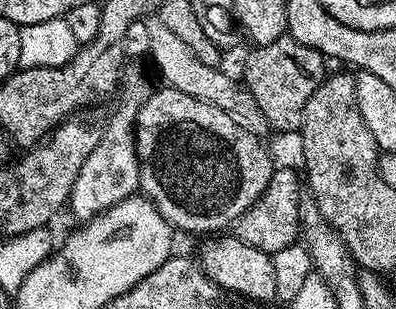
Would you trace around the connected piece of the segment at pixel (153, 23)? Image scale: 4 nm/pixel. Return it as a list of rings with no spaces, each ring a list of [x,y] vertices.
[[[156,17],[147,18],[146,24],[150,40],[148,59],[158,66],[158,71],[162,74],[161,82],[165,86],[180,93],[188,93],[188,97],[196,97],[196,101],[216,105],[216,109],[224,109],[224,113],[232,116],[240,126],[248,129],[253,135],[265,136],[265,131],[268,131],[266,118],[264,113],[260,113],[260,105],[256,105],[256,97],[252,97],[246,86],[237,79],[226,77],[217,66],[204,65],[204,61],[197,59],[192,49],[188,49],[188,45],[184,45],[184,41],[180,41],[180,37],[176,37],[176,33],[172,33],[172,29],[168,29],[168,25],[164,25]]]

